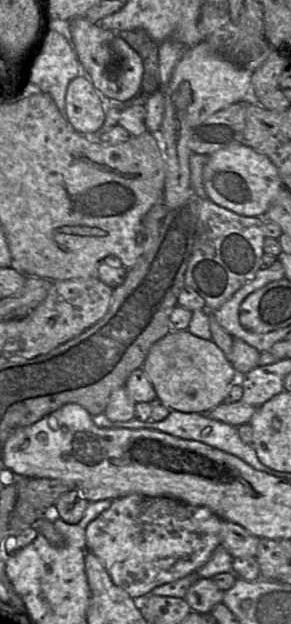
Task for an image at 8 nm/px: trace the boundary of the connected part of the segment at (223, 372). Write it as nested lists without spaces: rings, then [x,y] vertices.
[[[188,330],[171,331],[155,342],[141,367],[153,385],[157,398],[170,410],[205,414],[223,403],[229,388],[238,380],[238,374],[223,351],[212,341],[202,339]]]

